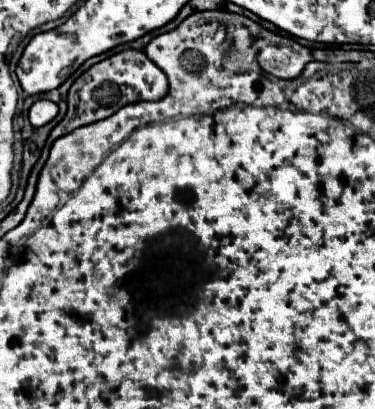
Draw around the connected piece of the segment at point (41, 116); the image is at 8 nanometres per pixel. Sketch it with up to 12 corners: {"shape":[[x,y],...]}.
{"shape":[[36,101],[28,111],[32,127],[42,127],[58,115],[52,101]]}

